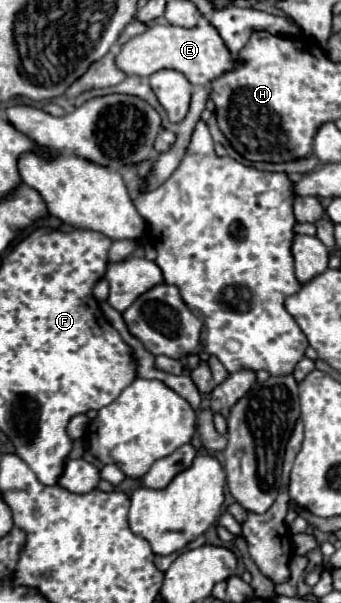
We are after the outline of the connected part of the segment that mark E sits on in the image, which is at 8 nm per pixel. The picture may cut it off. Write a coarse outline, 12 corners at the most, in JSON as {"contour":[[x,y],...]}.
{"contour":[[201,19],[147,27],[117,55],[127,75],[181,71],[207,85],[241,67]]}

